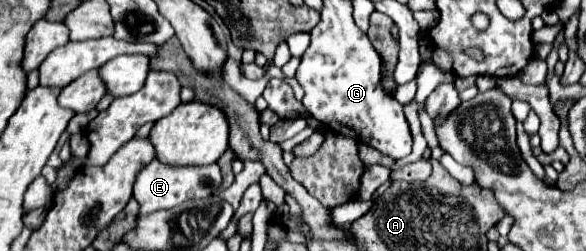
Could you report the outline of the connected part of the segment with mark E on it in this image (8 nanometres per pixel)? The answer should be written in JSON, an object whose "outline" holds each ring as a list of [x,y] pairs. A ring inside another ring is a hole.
{"outline":[[[153,159],[143,171],[139,171],[135,187],[133,187],[133,197],[139,203],[139,215],[149,215],[161,209],[171,209],[191,199],[209,197],[217,185],[219,185],[219,165],[217,163],[211,167],[167,167],[159,163],[157,159]]]}

